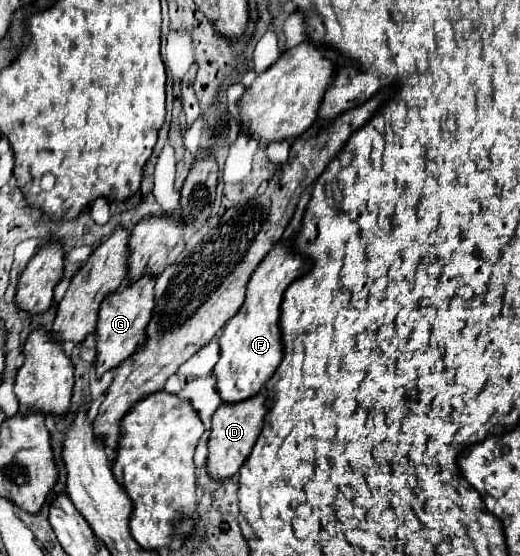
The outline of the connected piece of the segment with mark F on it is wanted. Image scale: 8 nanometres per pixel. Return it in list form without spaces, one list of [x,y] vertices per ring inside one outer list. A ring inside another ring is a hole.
[[[279,241],[265,257],[265,261],[257,267],[257,273],[253,273],[247,285],[247,299],[243,307],[233,319],[227,321],[225,329],[219,335],[221,357],[213,373],[217,379],[215,389],[221,397],[221,403],[239,403],[257,395],[277,371],[277,365],[281,363],[283,357],[283,341],[279,329],[283,293],[295,279],[309,271],[311,267],[309,263],[311,261],[295,253],[291,245]]]

